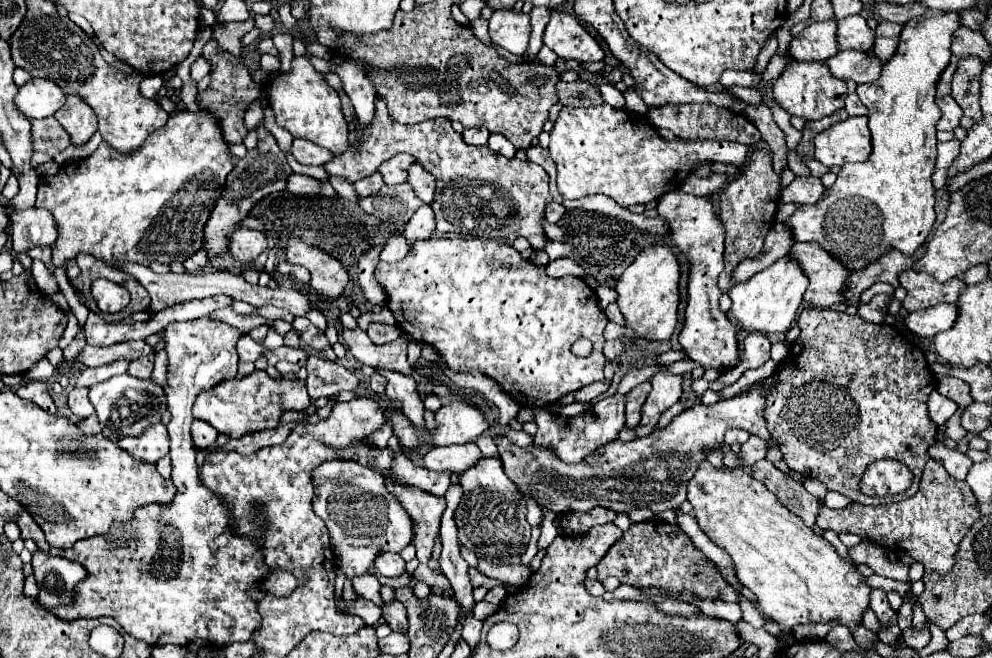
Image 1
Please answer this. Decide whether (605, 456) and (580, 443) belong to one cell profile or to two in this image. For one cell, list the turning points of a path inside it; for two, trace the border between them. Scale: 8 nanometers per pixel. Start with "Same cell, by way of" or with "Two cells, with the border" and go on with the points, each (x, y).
Two cells, with the border (534, 444), (553, 448), (554, 453), (564, 463), (572, 464), (583, 461), (588, 455), (593, 455), (595, 450), (598, 450), (603, 444), (617, 440)

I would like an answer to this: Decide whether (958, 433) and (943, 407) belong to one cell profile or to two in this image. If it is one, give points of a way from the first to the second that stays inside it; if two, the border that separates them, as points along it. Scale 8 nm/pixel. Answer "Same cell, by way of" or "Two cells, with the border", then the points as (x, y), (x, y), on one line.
Two cells, with the border (943, 428), (946, 424), (946, 421), (948, 421), (948, 419), (950, 419), (950, 417), (954, 415), (954, 413), (958, 410), (959, 406)

